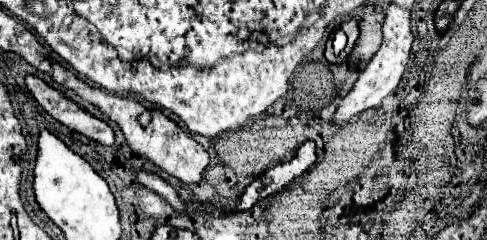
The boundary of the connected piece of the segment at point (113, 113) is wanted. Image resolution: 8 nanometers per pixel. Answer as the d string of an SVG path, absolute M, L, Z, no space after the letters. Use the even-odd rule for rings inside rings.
M51 62L49 74L53 76L55 82L59 82L59 84L63 84L67 88L73 88L79 96L83 96L91 104L99 106L101 112L105 112L111 120L115 120L119 124L119 128L123 130L131 150L135 150L139 156L147 156L153 164L157 164L167 174L179 178L183 184L195 184L195 182L201 180L203 170L209 166L207 150L199 142L195 142L187 132L183 132L181 126L177 122L173 122L171 118L167 118L161 110L151 112L133 98L107 94L107 92L101 92L99 88L91 88L83 80L79 80L71 70L63 68L59 62ZM145 114L147 114L147 124L141 124L141 116L145 116Z

